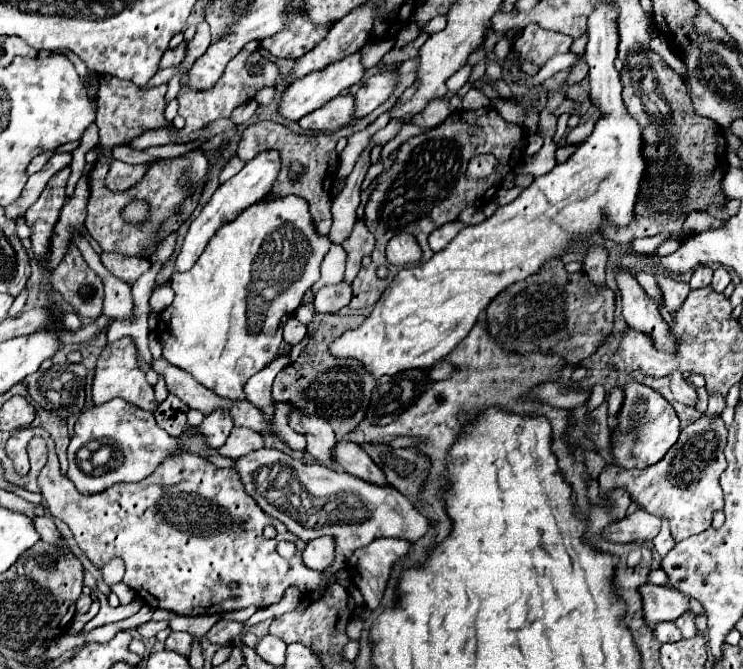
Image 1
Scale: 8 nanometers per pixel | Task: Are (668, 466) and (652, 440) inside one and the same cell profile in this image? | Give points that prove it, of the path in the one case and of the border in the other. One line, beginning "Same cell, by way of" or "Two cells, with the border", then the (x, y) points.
Two cells, with the border (615, 464), (623, 469), (645, 469), (645, 467), (658, 463), (663, 459), (665, 453), (677, 442), (681, 429)

